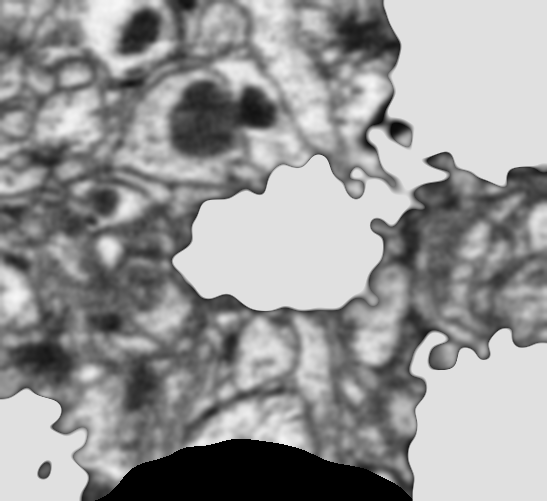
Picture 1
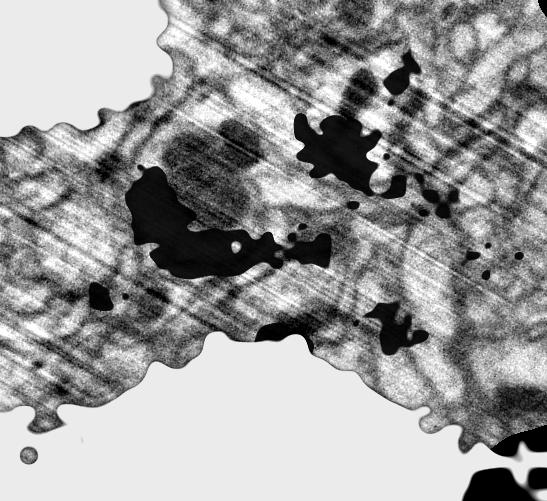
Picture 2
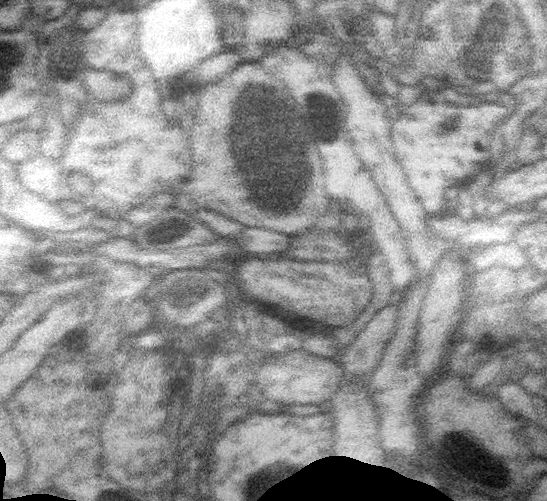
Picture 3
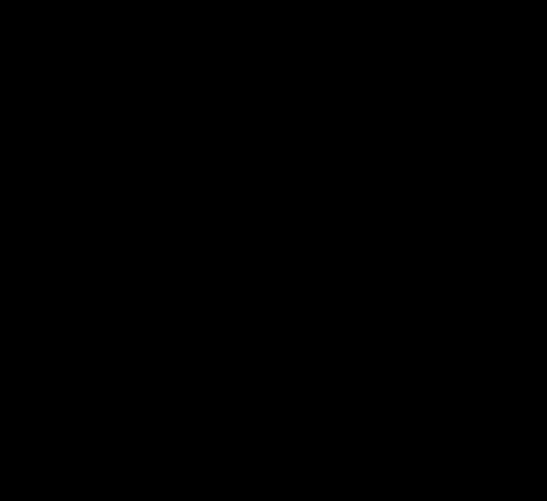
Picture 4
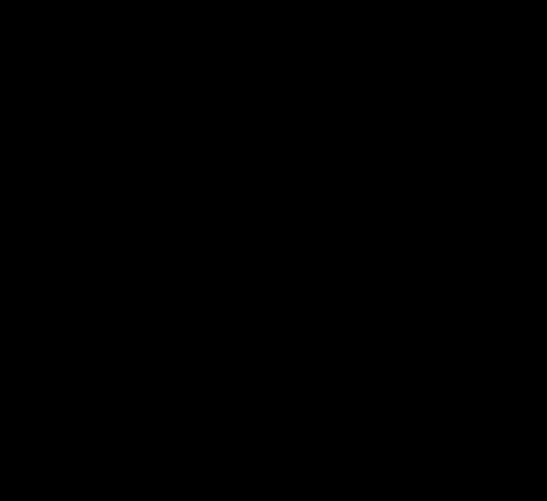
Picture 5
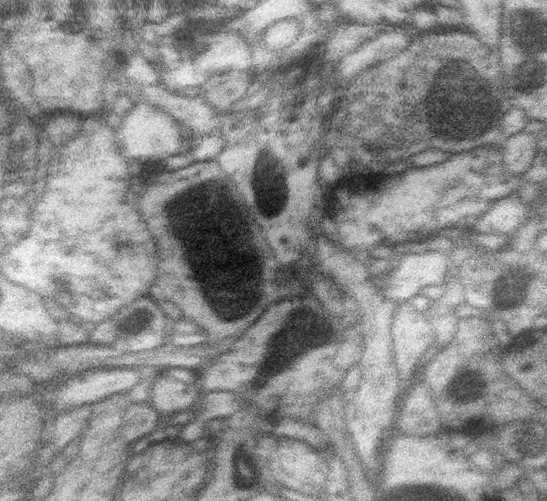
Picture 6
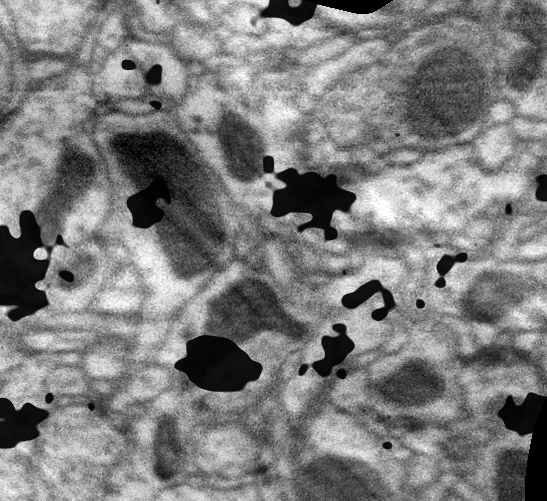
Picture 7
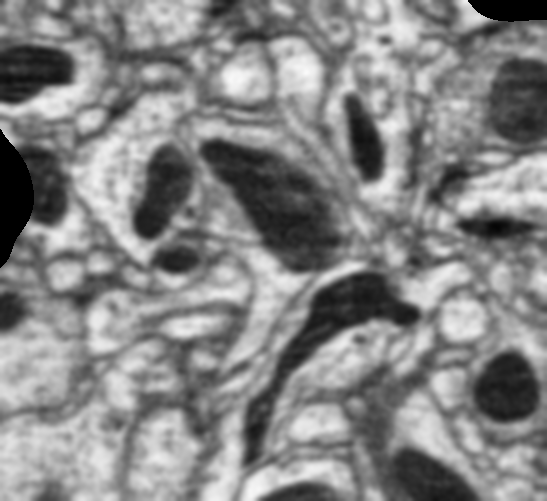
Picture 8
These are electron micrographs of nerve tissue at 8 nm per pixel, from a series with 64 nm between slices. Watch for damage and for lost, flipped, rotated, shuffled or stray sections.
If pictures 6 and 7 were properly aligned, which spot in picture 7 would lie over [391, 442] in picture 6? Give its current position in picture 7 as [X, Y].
[322, 418]

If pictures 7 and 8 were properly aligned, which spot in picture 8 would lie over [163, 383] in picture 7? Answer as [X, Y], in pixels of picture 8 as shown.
[262, 369]

